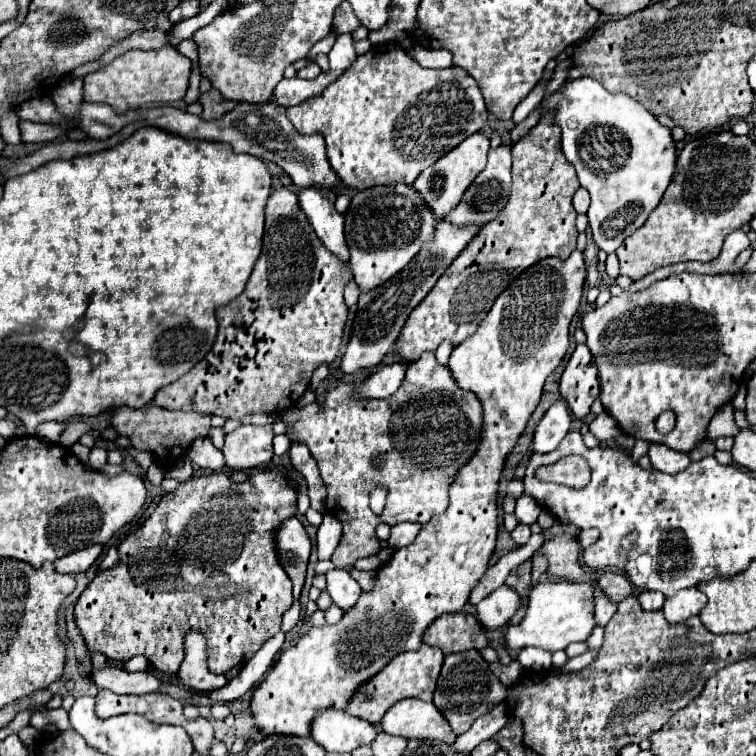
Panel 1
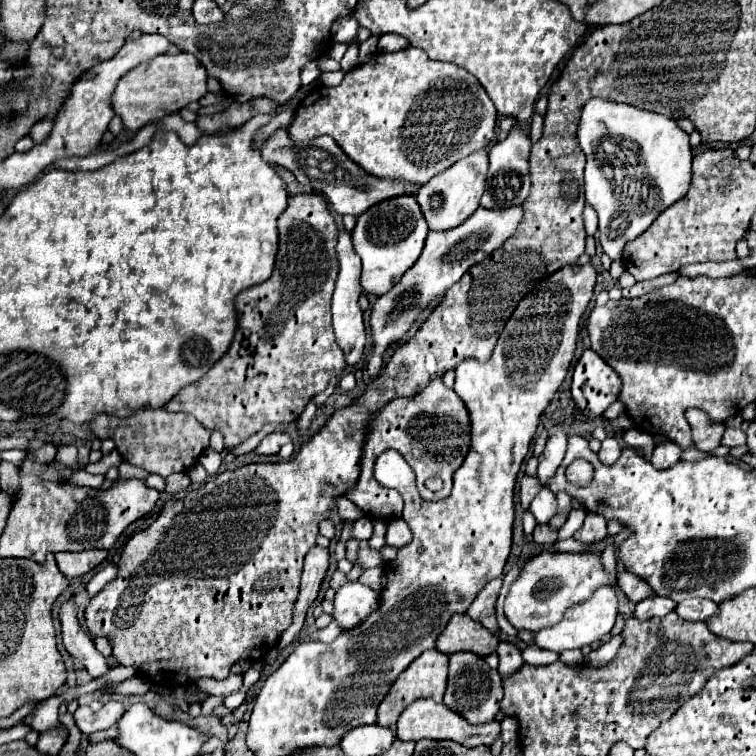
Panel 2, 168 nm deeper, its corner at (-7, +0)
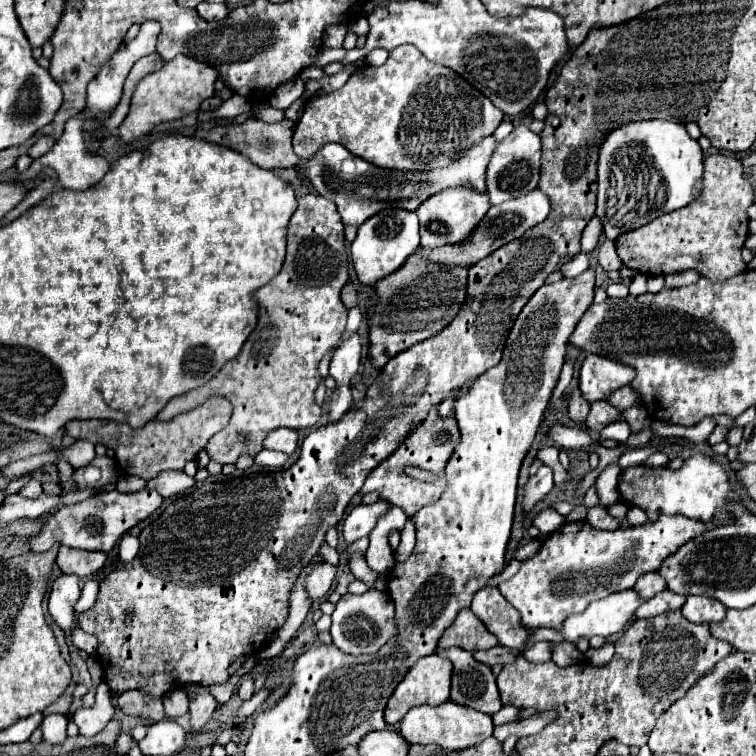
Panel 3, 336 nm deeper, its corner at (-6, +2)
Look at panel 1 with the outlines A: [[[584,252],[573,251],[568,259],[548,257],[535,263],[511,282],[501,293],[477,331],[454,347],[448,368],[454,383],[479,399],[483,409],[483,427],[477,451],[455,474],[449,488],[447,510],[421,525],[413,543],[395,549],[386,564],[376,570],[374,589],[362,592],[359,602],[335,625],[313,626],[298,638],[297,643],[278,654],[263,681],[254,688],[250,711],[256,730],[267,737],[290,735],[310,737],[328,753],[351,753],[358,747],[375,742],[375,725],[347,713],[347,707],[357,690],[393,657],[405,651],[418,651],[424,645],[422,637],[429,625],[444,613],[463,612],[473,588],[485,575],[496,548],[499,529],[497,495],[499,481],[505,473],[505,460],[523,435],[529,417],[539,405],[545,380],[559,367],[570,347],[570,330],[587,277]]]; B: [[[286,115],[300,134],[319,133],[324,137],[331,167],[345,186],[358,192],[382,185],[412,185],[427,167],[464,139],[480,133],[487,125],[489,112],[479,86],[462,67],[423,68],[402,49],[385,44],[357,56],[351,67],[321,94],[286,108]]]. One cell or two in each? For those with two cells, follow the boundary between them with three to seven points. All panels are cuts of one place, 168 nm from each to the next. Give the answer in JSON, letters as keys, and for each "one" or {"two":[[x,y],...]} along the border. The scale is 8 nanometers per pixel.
{"A":{"two":[[345,710],[332,708],[321,710],[310,724],[310,735]]},"B":"one"}

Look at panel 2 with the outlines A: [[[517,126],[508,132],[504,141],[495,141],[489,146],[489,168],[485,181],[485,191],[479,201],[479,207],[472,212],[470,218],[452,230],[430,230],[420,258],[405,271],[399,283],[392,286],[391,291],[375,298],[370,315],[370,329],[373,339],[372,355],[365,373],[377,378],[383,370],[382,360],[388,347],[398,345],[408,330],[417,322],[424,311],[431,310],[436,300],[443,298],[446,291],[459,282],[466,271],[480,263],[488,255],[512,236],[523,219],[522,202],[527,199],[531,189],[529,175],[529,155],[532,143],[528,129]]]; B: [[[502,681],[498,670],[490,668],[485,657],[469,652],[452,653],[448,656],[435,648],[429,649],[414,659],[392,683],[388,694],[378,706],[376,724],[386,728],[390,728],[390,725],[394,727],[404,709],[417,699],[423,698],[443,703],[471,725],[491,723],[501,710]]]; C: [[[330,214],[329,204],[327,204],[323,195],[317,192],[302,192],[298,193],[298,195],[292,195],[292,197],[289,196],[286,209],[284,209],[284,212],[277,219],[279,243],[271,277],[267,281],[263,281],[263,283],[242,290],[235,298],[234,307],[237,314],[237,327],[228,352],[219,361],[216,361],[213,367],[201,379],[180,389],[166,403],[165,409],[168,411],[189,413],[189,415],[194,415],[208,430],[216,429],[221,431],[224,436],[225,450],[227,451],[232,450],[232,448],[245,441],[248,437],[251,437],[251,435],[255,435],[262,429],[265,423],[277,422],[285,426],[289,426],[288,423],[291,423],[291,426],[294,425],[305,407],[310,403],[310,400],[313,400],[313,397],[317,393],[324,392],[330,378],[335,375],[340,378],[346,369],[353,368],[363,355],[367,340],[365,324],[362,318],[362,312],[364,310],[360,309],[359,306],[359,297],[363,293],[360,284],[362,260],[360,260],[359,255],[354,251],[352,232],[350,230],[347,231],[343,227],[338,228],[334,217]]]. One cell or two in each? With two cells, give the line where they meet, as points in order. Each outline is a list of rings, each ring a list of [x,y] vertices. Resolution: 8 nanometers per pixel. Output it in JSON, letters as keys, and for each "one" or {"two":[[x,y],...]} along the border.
{"A":{"two":[[520,206],[504,208],[479,207]]},"B":{"two":[[449,656],[446,687],[442,697],[443,702]]},"C":{"two":[[339,228],[334,248],[338,270],[331,294],[330,313],[335,340],[348,367]]}}

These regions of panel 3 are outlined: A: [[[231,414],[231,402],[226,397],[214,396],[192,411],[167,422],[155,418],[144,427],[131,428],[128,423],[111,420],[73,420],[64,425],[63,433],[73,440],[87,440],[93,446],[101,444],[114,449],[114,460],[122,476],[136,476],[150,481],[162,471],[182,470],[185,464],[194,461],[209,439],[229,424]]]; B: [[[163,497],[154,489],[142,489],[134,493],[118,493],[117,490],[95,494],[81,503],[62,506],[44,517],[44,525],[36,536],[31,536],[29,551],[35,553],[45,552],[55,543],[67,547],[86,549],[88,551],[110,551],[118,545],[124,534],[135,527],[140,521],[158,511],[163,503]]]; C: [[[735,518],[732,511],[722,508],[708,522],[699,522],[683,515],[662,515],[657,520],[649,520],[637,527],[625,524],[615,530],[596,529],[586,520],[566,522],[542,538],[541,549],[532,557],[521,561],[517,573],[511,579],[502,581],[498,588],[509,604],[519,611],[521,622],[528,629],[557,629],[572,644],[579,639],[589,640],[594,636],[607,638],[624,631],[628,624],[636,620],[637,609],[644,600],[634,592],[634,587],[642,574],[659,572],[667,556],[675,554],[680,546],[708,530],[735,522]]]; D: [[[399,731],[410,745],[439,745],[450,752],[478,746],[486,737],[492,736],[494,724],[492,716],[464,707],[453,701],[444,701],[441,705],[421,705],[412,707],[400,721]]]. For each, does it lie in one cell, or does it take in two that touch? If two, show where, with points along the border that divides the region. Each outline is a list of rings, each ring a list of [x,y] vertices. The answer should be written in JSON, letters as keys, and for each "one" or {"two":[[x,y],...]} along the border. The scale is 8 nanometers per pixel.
{"A":"one","B":"one","C":{"two":[[633,589],[611,592],[593,600],[582,612],[572,614],[558,629]]},"D":"one"}

